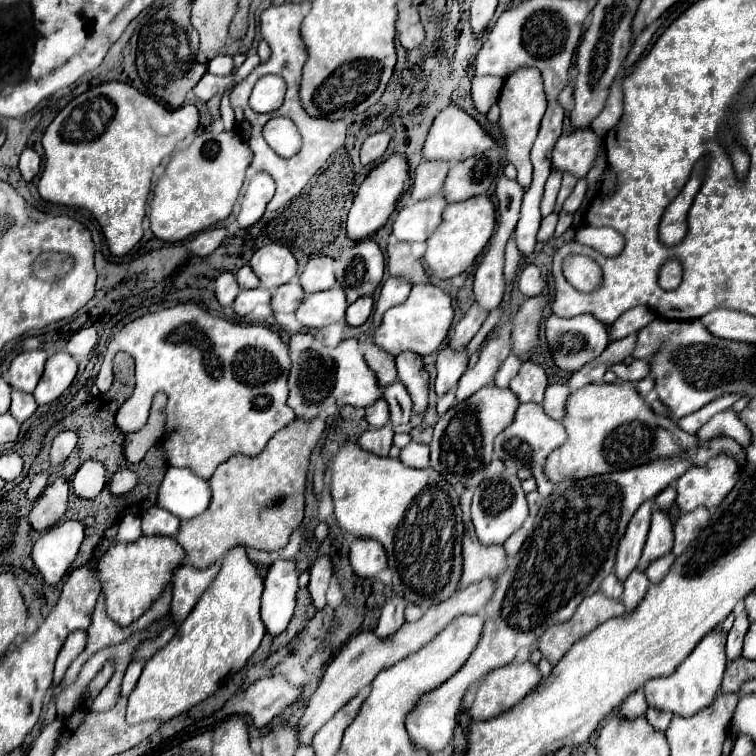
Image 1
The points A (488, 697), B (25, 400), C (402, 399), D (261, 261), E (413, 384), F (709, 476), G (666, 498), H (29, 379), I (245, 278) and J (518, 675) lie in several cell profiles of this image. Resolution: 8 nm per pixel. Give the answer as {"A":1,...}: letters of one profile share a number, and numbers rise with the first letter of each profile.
{"A":1,"B":2,"C":3,"D":4,"E":5,"F":6,"G":7,"H":8,"I":9,"J":1}

